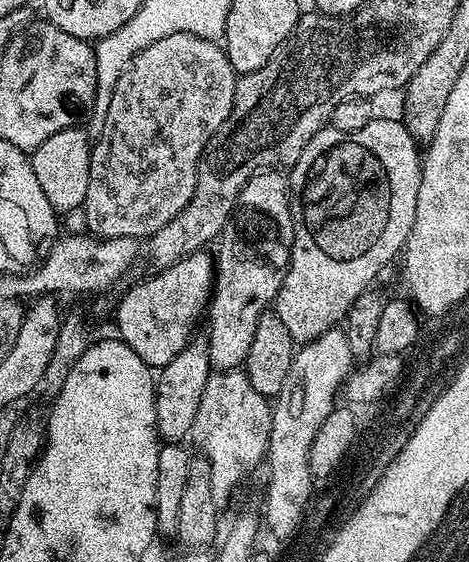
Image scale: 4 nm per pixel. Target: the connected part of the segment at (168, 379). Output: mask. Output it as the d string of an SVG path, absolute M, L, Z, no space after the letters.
M202 335L191 339L176 359L161 366L154 387L154 402L158 436L163 442L182 443L189 438L196 411L200 407L200 395L204 395L204 383L208 383L211 372L206 337Z

